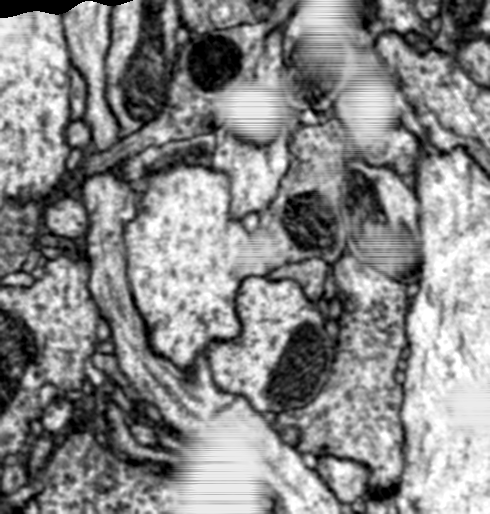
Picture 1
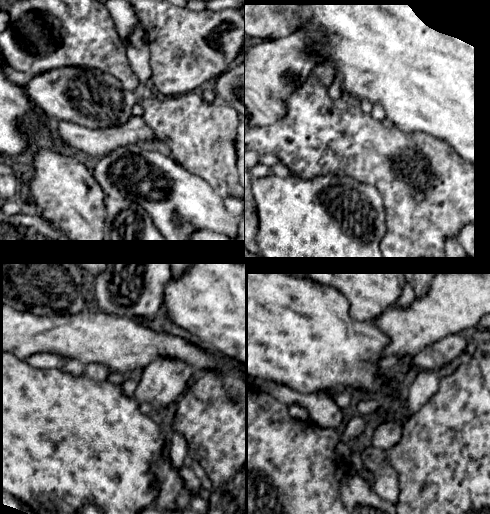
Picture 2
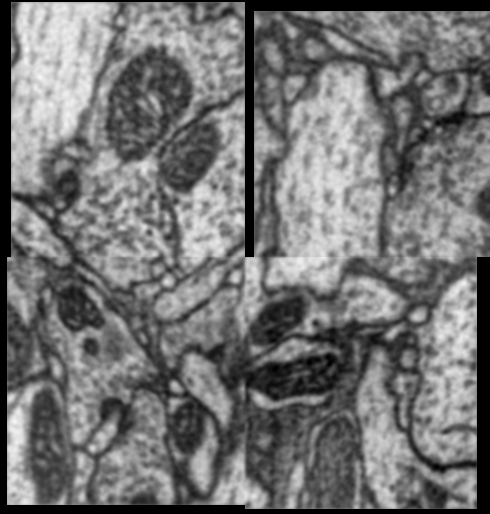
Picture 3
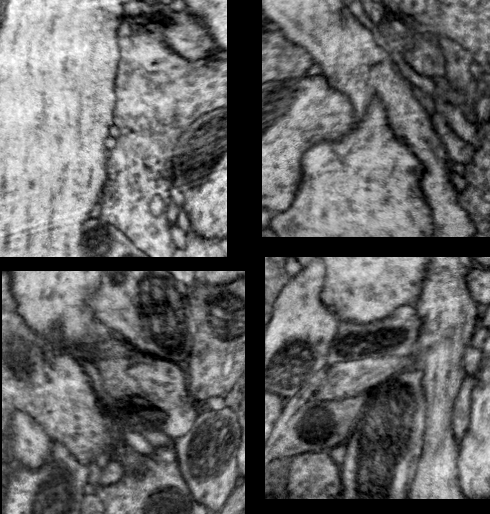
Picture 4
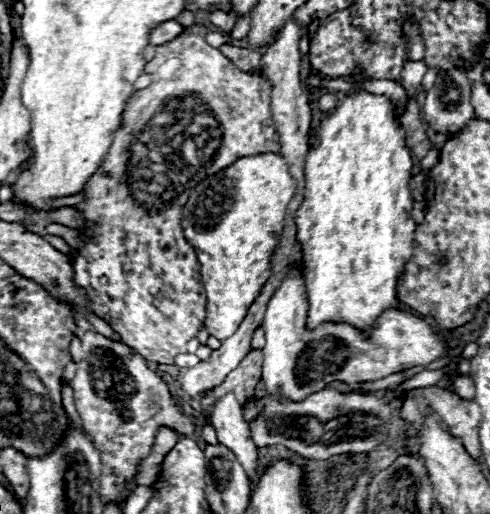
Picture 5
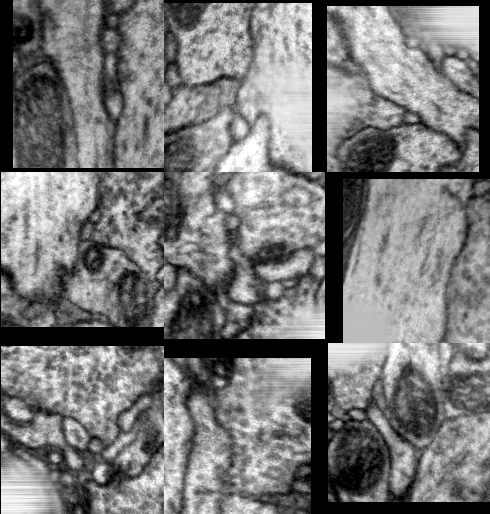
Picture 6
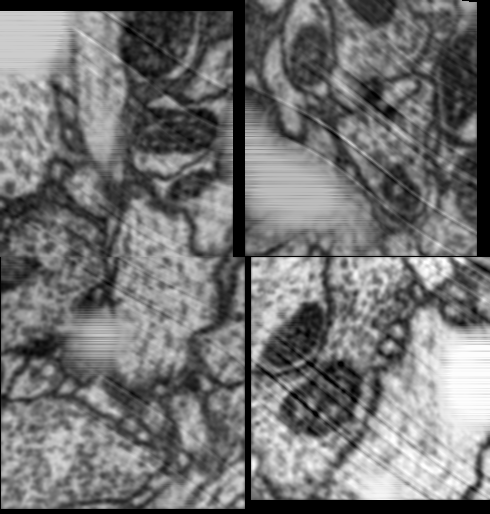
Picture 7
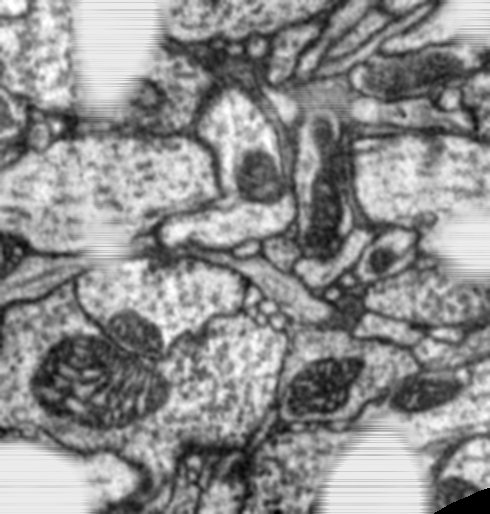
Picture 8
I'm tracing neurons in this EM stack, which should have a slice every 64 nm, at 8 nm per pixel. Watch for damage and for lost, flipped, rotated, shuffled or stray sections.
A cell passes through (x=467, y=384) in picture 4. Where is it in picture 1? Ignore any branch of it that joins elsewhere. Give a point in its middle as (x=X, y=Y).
(x=77, y=99)

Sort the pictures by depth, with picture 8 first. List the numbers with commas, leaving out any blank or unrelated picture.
8, 5, 3, 7, 2, 6, 4, 1

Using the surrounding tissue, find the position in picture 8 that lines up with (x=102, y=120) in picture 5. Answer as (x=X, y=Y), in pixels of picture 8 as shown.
(x=80, y=457)

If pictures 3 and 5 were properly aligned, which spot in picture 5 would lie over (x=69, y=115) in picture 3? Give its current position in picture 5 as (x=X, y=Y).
(x=87, y=170)

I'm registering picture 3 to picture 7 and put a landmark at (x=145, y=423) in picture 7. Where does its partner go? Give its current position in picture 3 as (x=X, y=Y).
(x=318, y=38)

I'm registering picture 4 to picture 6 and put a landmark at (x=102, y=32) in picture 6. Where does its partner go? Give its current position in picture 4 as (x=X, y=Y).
(x=469, y=346)

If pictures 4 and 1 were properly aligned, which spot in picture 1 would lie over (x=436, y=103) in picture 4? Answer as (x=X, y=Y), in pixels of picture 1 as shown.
(x=132, y=401)

